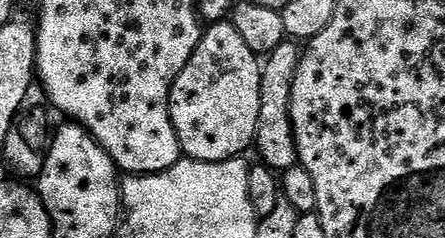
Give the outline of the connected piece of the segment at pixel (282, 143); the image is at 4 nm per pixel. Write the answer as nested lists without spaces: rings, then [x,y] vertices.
[[[285,41],[265,56],[262,63],[262,80],[260,81],[260,121],[254,138],[254,147],[265,166],[273,171],[283,172],[299,166],[296,137],[292,129],[292,81],[302,56],[299,44]]]

